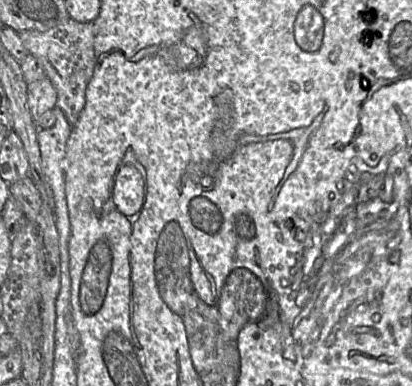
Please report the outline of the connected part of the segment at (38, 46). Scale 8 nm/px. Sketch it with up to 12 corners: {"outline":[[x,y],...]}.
{"outline":[[94,26],[18,32],[71,127],[95,67]]}

